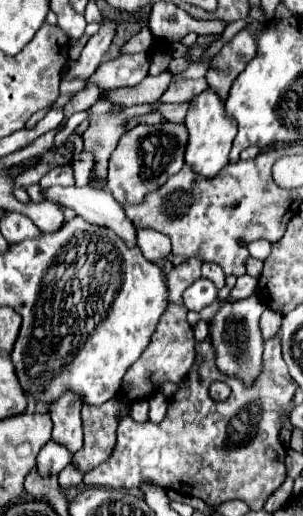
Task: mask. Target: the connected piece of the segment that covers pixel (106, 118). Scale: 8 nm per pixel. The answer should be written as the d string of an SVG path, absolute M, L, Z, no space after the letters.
M98 101L90 107L90 127L82 135L84 139L84 151L90 151L94 155L94 167L92 167L92 177L90 177L90 187L102 189L106 187L106 167L108 167L108 157L114 151L120 135L124 133L124 123L142 113L152 113L152 105L140 105L140 107L126 107L120 111L120 115L108 115L106 111L110 109L110 103Z

